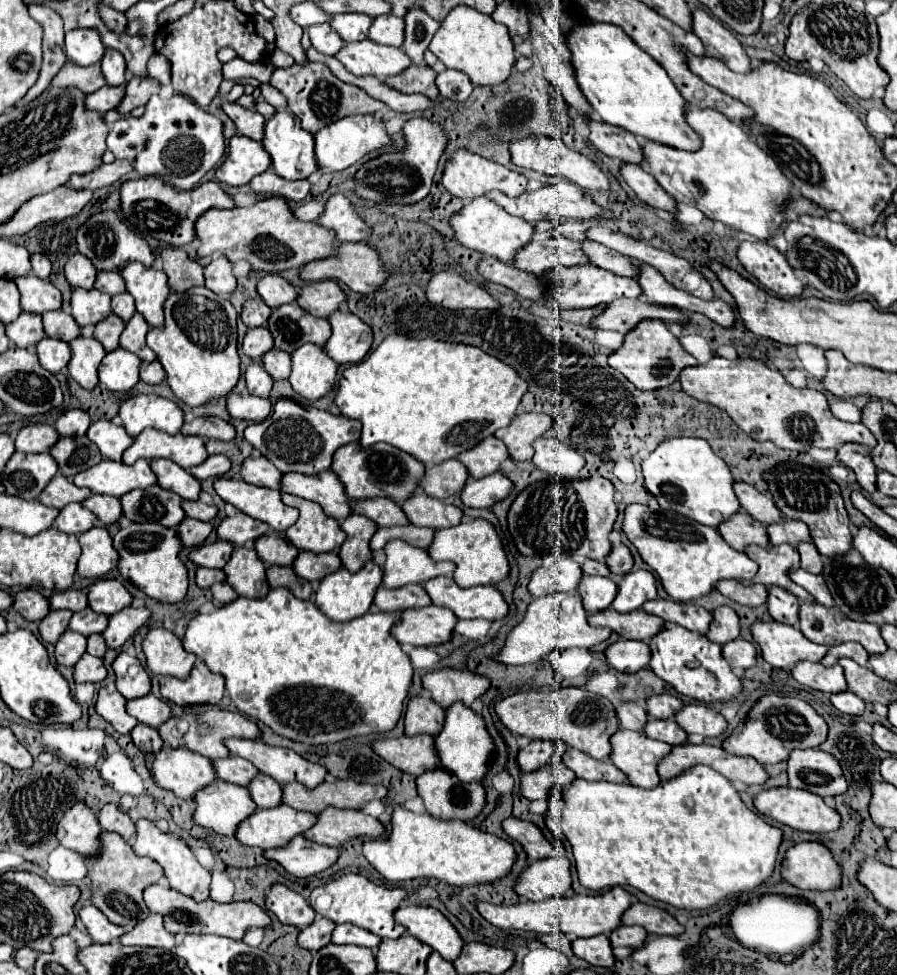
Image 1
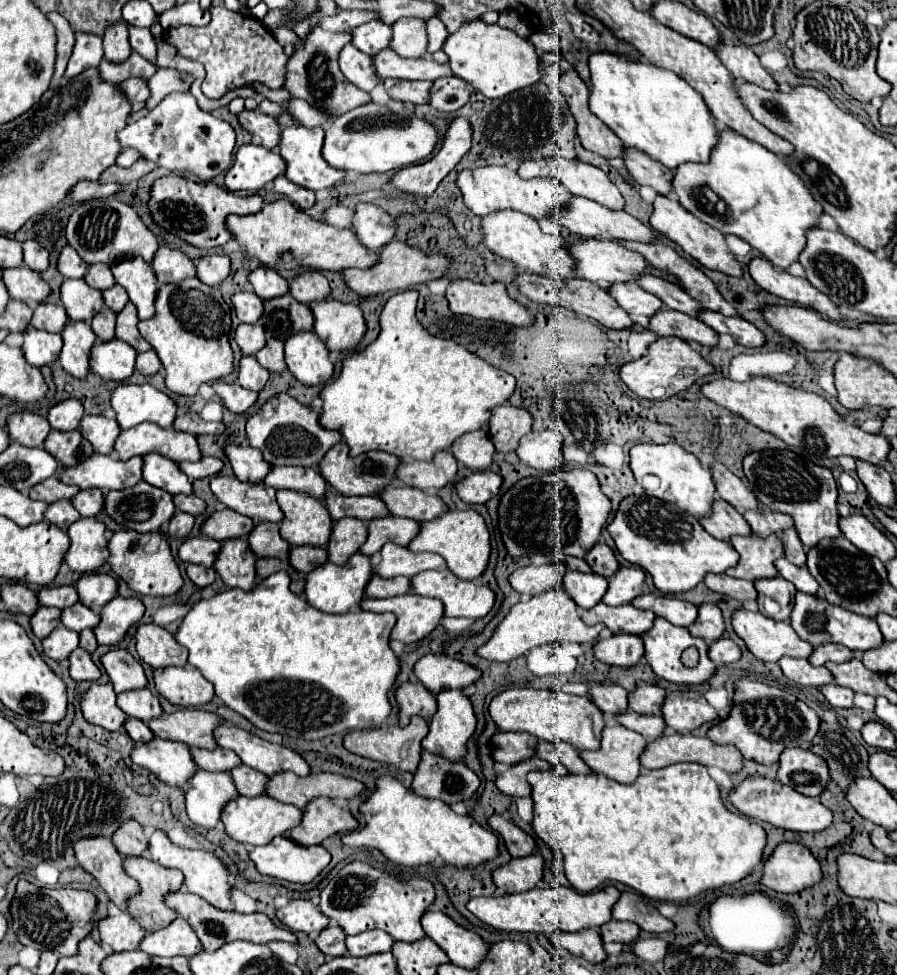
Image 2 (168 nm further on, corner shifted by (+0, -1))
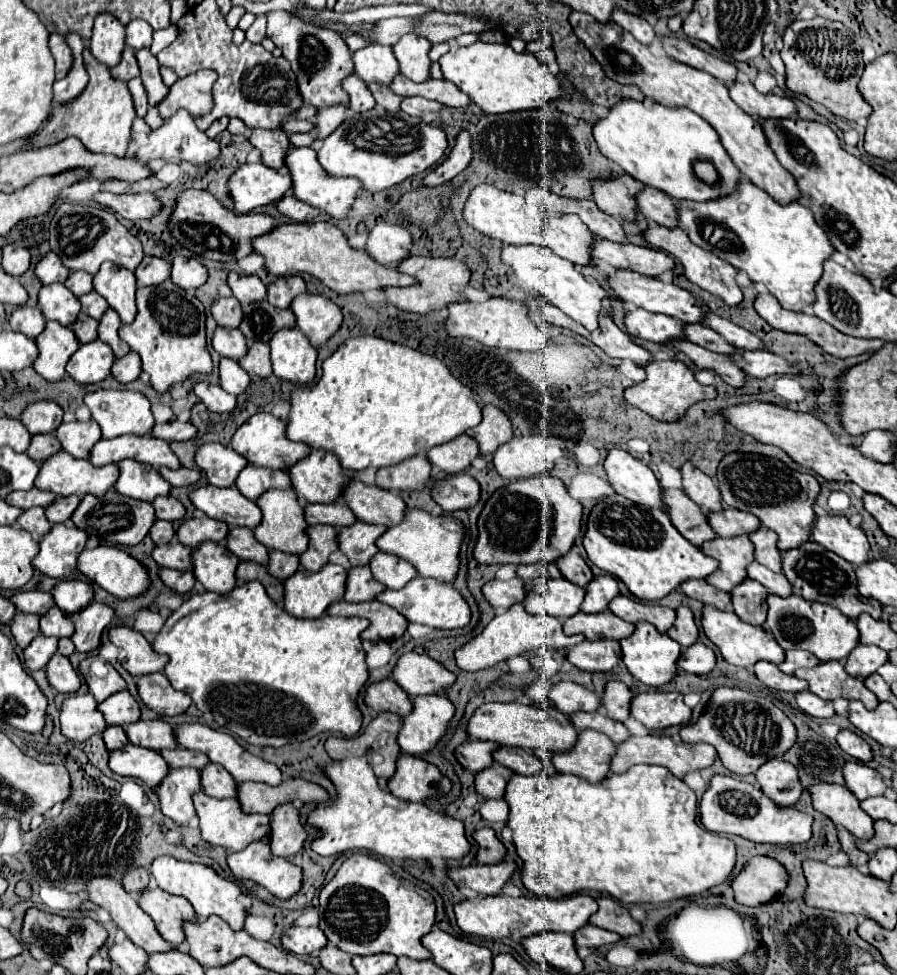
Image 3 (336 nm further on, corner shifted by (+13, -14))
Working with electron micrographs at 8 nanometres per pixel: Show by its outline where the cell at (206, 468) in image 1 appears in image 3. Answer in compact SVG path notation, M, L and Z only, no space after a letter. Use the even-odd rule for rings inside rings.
M161 467L159 469L161 477L175 485L175 487L181 487L181 485L191 485L191 483L197 483L199 479L199 469L185 469L185 467L179 467L179 469L167 469L167 467Z

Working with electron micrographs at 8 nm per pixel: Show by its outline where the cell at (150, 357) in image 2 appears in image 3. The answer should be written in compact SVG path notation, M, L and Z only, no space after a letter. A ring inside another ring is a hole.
M129 351L129 355L115 359L115 363L111 367L111 375L119 383L131 383L139 377L139 373L141 373L141 361L135 351Z

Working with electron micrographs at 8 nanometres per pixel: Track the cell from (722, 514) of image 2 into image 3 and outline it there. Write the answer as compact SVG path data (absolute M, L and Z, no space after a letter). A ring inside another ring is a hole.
M665 489L665 493L665 507L669 507L667 515L687 541L699 547L715 537L715 531L709 527L701 507L695 505L681 489Z

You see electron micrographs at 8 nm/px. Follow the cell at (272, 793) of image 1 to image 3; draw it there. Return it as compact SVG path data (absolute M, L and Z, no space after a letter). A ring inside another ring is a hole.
M207 763L205 769L199 771L199 775L201 775L201 787L207 795L217 799L229 799L237 795L237 783L223 767Z

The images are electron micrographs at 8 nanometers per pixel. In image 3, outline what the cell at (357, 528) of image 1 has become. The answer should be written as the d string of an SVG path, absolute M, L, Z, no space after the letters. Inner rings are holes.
M313 525L305 529L309 547L299 555L299 563L307 571L319 571L333 551L337 551L337 531L331 525Z

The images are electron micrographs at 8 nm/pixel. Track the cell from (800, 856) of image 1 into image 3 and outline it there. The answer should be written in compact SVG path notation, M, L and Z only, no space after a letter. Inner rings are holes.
M751 857L733 879L735 901L747 907L769 903L787 887L785 867L771 857Z

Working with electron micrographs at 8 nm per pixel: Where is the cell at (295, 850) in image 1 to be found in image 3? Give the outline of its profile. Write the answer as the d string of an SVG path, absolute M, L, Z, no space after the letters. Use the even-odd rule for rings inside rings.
M253 841L243 851L229 853L227 865L237 879L251 879L279 899L293 897L301 887L301 869L283 857L275 857L267 841Z

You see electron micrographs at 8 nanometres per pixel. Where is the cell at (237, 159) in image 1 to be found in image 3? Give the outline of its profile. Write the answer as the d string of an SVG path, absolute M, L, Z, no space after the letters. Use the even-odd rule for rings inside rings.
M245 163L229 179L227 187L235 201L235 211L249 213L257 207L277 203L291 191L293 181L287 169L277 171L263 163Z

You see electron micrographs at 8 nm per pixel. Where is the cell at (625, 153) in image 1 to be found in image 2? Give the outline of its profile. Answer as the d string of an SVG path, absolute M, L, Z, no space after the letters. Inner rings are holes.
M624 146L622 152L622 162L628 170L628 174L638 182L652 186L658 194L668 196L670 190L670 180L672 180L672 170L662 166L662 162L650 158L648 154L642 154L642 150L630 150Z

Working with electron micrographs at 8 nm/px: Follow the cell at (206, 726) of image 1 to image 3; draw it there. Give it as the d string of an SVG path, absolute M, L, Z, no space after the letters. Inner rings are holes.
M151 719L151 721L125 725L125 731L133 745L141 745L141 747L155 749L155 751L179 747L175 741L175 729L163 719Z

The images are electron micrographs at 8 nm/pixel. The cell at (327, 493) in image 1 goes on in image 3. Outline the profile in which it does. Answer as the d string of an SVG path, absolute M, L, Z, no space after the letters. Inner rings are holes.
M247 465L241 471L241 475L237 477L235 487L241 491L241 495L255 501L263 491L267 491L267 489L289 489L291 483L289 483L289 475L283 471Z

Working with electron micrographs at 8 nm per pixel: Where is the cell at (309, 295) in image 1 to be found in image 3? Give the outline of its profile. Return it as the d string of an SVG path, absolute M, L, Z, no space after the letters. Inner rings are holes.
M287 275L287 277L277 277L273 283L267 287L267 297L273 307L287 309L293 301L293 297L305 293L305 281L299 275Z

